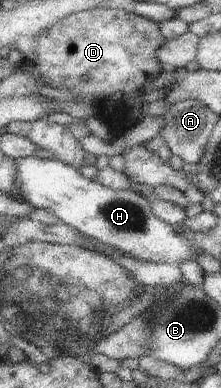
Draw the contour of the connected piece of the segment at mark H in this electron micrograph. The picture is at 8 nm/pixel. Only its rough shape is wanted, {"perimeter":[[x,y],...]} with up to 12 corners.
{"perimeter":[[19,157],[16,191],[82,235],[152,263],[196,260],[133,189]]}

